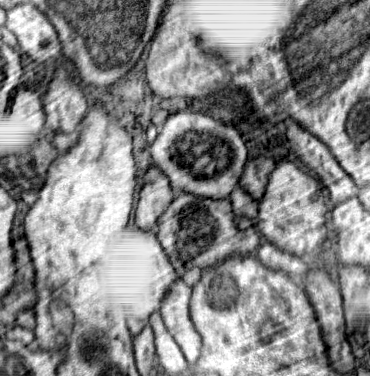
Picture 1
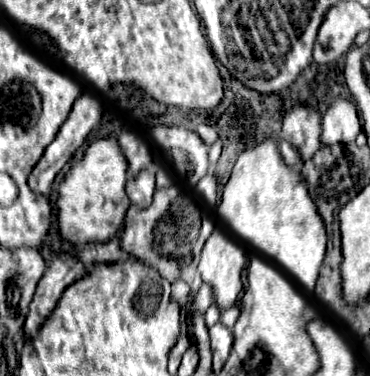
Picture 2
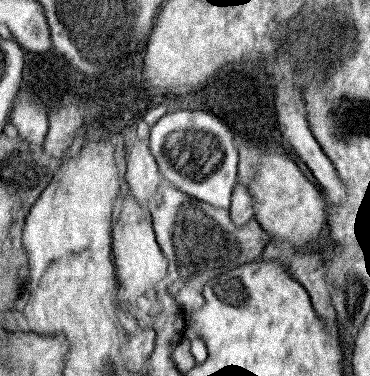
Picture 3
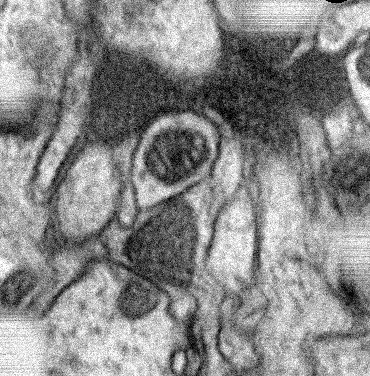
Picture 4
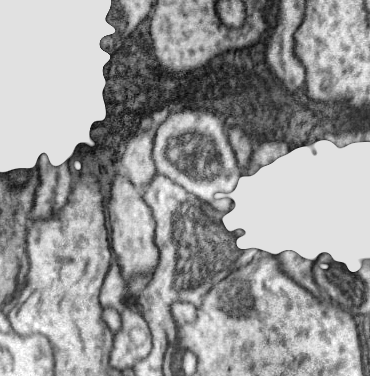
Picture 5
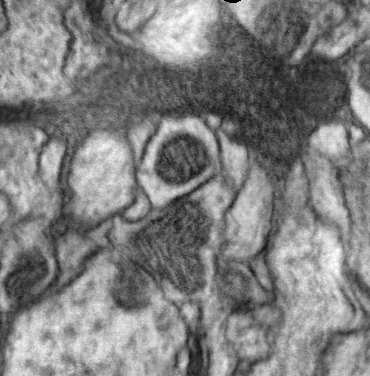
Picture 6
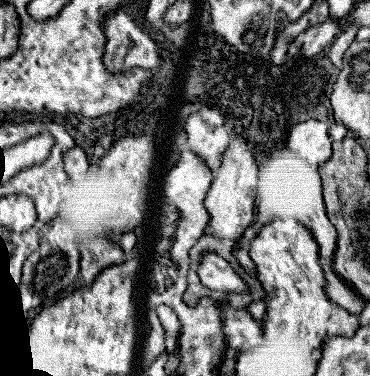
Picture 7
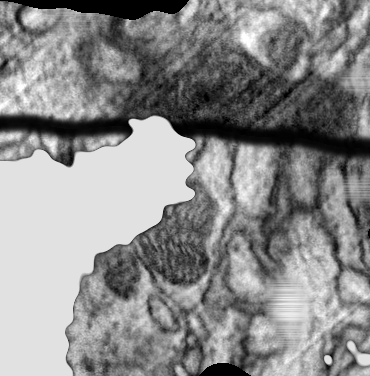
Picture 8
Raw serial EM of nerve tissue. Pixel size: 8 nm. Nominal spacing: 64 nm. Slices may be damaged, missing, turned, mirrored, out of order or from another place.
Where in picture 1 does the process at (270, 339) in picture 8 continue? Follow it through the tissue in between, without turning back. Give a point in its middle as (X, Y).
(145, 344)

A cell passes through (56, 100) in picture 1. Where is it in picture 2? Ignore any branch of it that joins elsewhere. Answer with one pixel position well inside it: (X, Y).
(302, 125)

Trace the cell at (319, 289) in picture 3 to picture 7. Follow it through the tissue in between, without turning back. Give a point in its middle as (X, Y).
(96, 253)

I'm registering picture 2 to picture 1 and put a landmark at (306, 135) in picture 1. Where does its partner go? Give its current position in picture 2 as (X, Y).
(78, 116)

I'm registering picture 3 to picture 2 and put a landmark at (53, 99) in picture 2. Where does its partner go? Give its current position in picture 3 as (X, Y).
(322, 116)

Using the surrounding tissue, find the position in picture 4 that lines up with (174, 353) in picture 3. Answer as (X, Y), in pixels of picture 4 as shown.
(201, 359)

